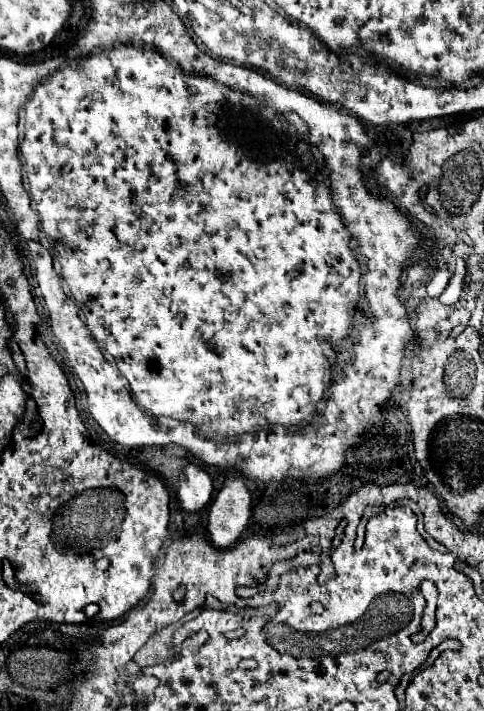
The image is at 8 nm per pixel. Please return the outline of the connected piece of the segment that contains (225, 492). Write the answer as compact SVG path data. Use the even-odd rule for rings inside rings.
M241 475L227 479L209 509L207 531L213 545L231 547L251 517L251 493Z

